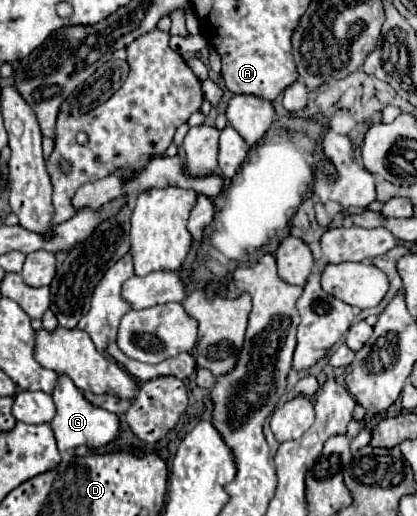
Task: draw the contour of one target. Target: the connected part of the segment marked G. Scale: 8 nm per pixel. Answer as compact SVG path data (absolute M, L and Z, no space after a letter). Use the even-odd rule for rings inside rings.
M60 376L52 396L54 396L54 404L56 404L56 416L50 422L50 426L56 434L56 442L58 442L60 452L72 450L76 446L86 446L88 450L98 450L118 438L118 434L120 434L118 414L100 410L98 406L92 406L68 376Z

